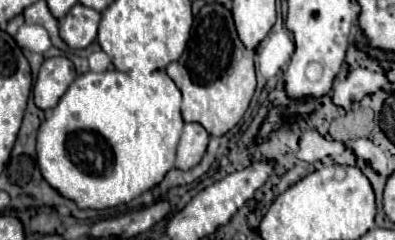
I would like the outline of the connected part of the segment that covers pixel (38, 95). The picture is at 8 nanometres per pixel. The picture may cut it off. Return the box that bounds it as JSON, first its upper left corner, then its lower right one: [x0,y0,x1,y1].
[33,57,75,111]

